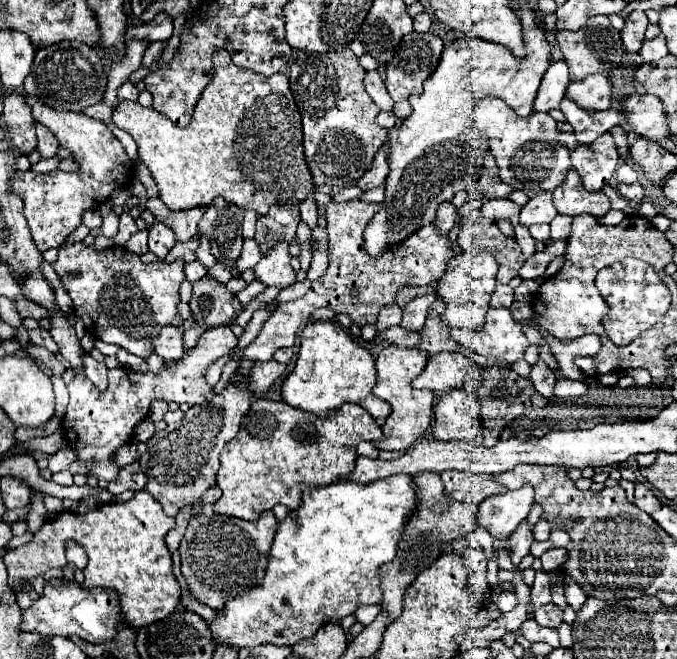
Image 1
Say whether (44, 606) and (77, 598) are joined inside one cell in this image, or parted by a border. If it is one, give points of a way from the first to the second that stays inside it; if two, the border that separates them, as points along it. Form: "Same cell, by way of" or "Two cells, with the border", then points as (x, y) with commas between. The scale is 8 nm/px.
Same cell, by way of (76, 597)

